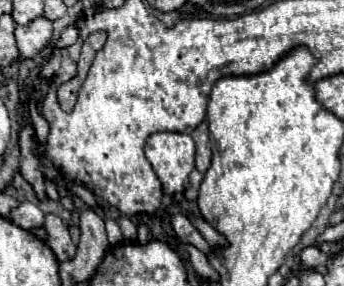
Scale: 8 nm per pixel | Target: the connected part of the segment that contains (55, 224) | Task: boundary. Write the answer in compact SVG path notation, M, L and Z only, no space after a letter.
M47 213L45 215L45 229L49 233L47 245L51 245L55 257L59 261L69 261L75 255L75 243L73 243L69 231L61 218Z

